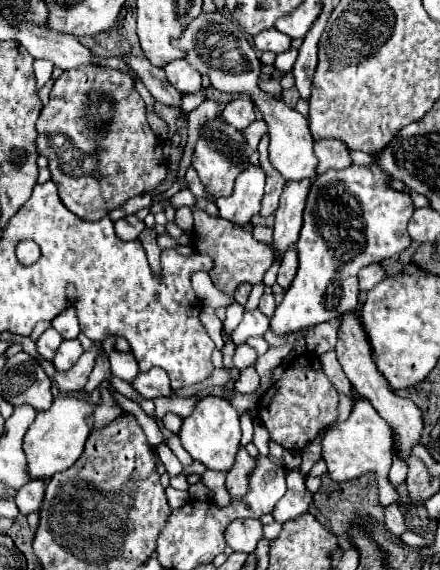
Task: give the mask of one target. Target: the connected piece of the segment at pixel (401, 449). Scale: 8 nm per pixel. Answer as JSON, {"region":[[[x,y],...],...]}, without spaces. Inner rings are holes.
{"region":[[[356,311],[342,315],[342,325],[340,325],[340,333],[338,333],[338,343],[336,343],[336,355],[338,361],[346,373],[346,377],[350,379],[352,387],[356,389],[358,395],[370,399],[370,403],[374,405],[374,409],[378,411],[378,415],[382,415],[382,419],[392,427],[394,437],[396,437],[396,457],[406,461],[412,453],[412,449],[416,445],[422,443],[422,435],[424,435],[424,411],[414,405],[410,399],[398,397],[388,381],[384,379],[384,375],[378,371],[374,359],[372,359],[372,347],[368,343],[368,337],[364,333],[364,327],[360,325],[360,319],[356,315]]]}

